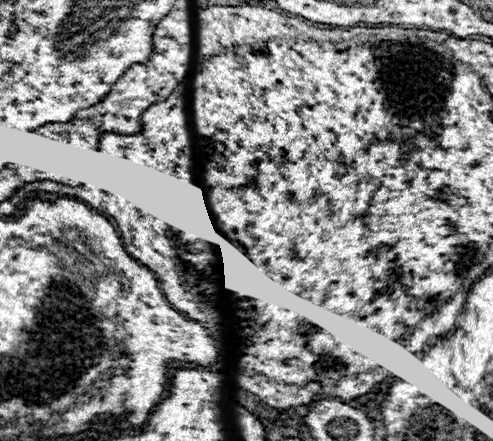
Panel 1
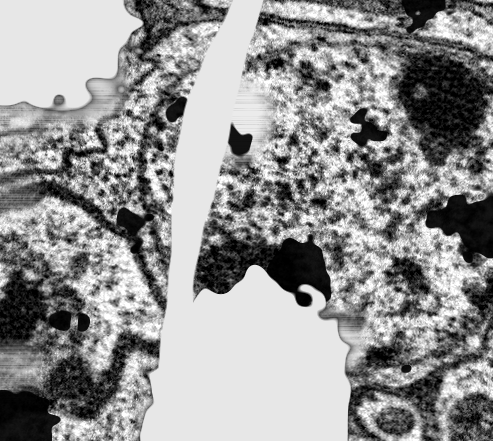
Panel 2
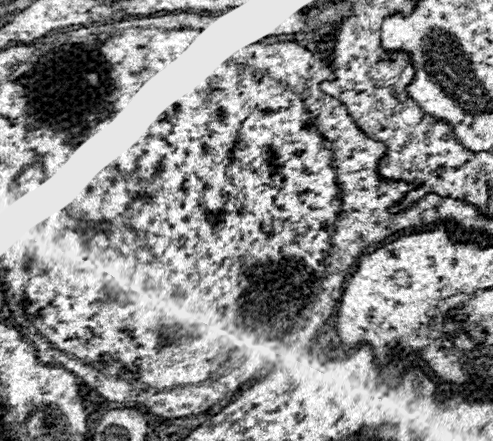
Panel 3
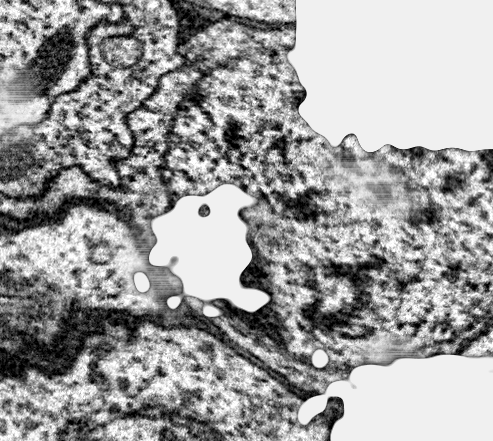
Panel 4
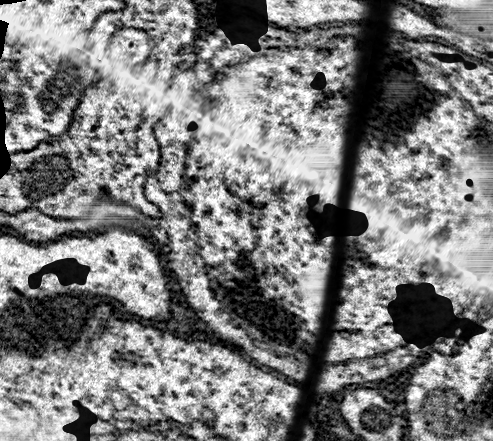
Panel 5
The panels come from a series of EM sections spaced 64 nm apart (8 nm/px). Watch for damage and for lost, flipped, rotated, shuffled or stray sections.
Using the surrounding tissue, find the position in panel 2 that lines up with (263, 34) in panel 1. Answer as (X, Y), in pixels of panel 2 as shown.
(276, 48)

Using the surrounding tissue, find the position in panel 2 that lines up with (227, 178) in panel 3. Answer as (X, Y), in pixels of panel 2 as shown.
(301, 169)

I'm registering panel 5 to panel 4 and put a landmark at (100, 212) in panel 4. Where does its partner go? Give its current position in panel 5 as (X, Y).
(129, 227)

